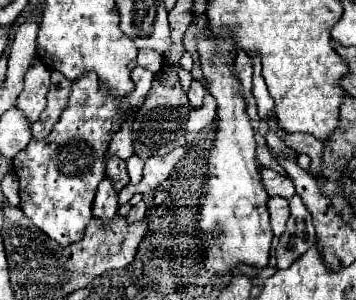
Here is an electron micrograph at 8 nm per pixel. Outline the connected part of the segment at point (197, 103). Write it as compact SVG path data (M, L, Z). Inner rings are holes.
M194 81L192 83L192 87L190 87L190 91L188 91L188 99L190 99L190 105L192 105L192 109L198 109L198 107L202 107L202 99L204 99L204 87L198 83L198 81Z

